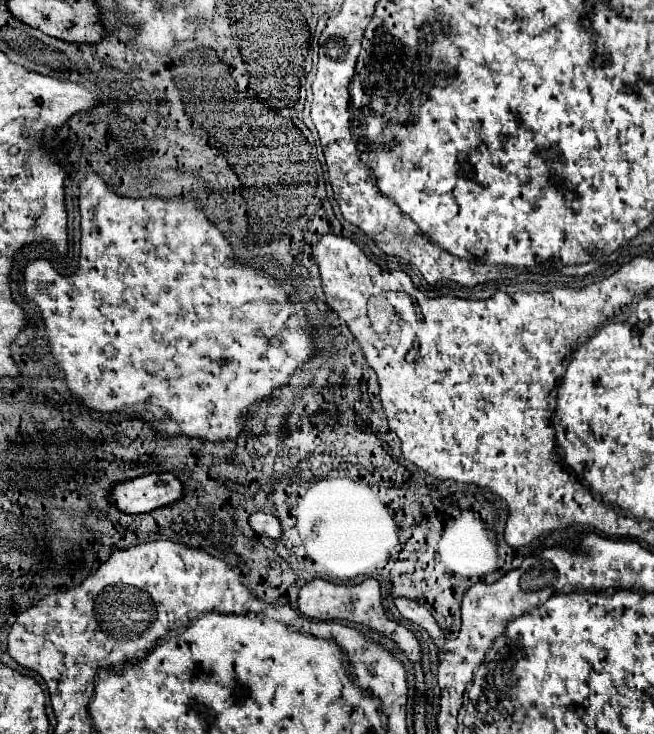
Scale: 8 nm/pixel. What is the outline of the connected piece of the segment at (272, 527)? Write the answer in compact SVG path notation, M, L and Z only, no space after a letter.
M254 512L248 518L248 524L260 536L268 536L268 538L274 538L276 540L282 534L282 528L280 528L278 518L272 516L272 514L266 514L266 512Z

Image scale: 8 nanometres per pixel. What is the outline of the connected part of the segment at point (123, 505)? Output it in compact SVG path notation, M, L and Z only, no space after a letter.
M148 474L118 482L108 500L124 514L146 514L182 498L182 484L174 474Z

